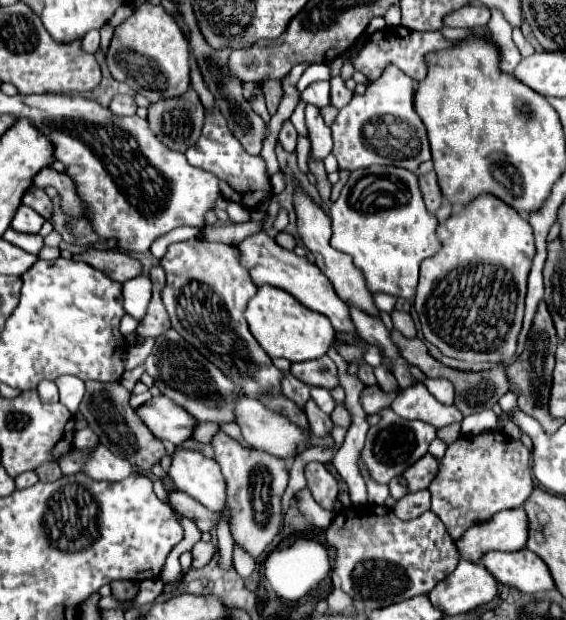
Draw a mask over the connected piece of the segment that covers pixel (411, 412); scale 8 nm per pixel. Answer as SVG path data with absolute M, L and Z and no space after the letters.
M416 382L414 386L408 386L398 392L398 396L394 398L394 412L402 418L432 424L434 428L442 428L452 422L462 422L460 410L456 406L440 404L422 382Z

